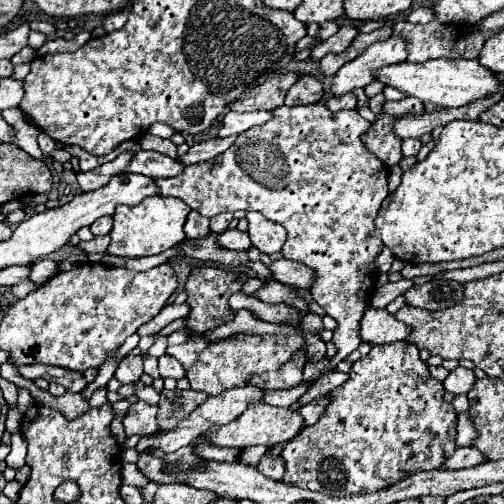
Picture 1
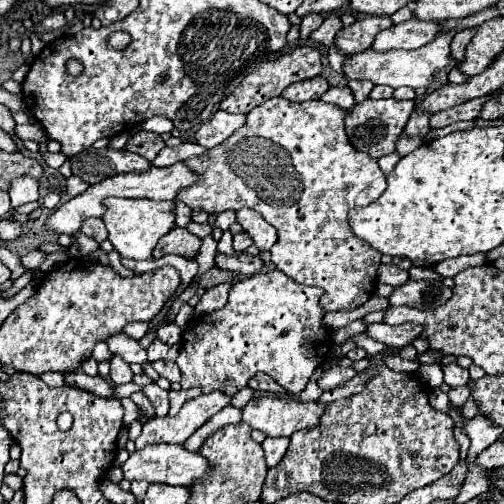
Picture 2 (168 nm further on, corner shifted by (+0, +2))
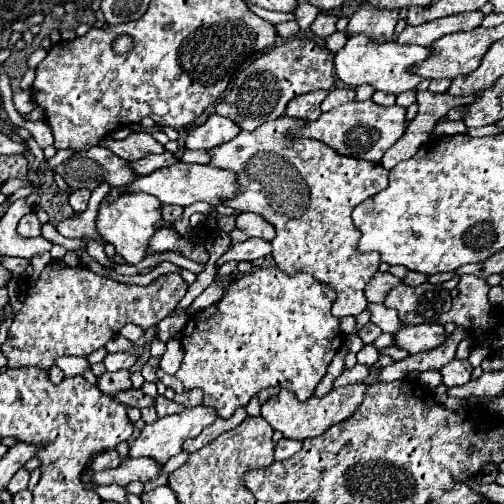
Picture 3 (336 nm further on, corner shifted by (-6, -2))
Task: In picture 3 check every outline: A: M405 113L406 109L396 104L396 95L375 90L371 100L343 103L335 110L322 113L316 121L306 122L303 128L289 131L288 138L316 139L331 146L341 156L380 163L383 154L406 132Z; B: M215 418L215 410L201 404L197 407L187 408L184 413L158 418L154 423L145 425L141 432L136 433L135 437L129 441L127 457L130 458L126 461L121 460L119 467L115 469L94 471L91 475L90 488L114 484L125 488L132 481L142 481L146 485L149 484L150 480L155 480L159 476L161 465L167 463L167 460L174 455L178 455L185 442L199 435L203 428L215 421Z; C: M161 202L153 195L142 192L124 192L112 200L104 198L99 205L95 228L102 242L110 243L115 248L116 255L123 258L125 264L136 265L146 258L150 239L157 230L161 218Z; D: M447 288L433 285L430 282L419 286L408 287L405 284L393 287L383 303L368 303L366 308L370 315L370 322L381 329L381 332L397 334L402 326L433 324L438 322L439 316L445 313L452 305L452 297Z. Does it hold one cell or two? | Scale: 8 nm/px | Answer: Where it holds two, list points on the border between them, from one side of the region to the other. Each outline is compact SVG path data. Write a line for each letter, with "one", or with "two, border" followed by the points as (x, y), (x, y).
A: two, border (371, 100), (382, 106), (396, 104)
B: two, border (130, 458), (148, 456), (160, 465)
C: one
D: two, border (381, 303), (396, 311), (402, 325)

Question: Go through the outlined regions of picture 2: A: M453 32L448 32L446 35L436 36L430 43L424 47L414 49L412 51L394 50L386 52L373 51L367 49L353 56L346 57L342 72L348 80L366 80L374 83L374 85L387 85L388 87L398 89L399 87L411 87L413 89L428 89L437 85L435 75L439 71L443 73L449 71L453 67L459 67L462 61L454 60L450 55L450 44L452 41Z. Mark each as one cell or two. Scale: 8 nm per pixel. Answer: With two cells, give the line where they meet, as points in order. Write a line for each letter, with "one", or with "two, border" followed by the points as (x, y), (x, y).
A: one

